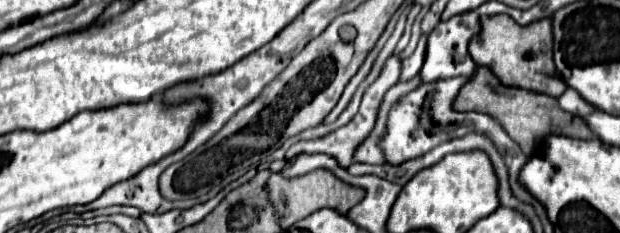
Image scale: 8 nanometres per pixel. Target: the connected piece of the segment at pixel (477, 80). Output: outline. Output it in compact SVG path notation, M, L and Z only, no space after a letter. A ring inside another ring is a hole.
M477 66L475 74L469 78L467 84L461 86L455 102L453 102L453 110L457 112L483 112L489 114L491 118L499 120L499 124L503 126L503 130L507 130L509 138L519 144L519 148L531 156L537 148L537 142L549 134L565 134L571 138L587 138L591 140L595 134L587 128L587 124L583 124L581 118L563 112L557 106L557 98L549 98L543 94L535 94L535 92L523 92L521 88L507 88L503 84L499 84L499 80L495 80L495 76L491 76L491 72L487 72L487 68Z

